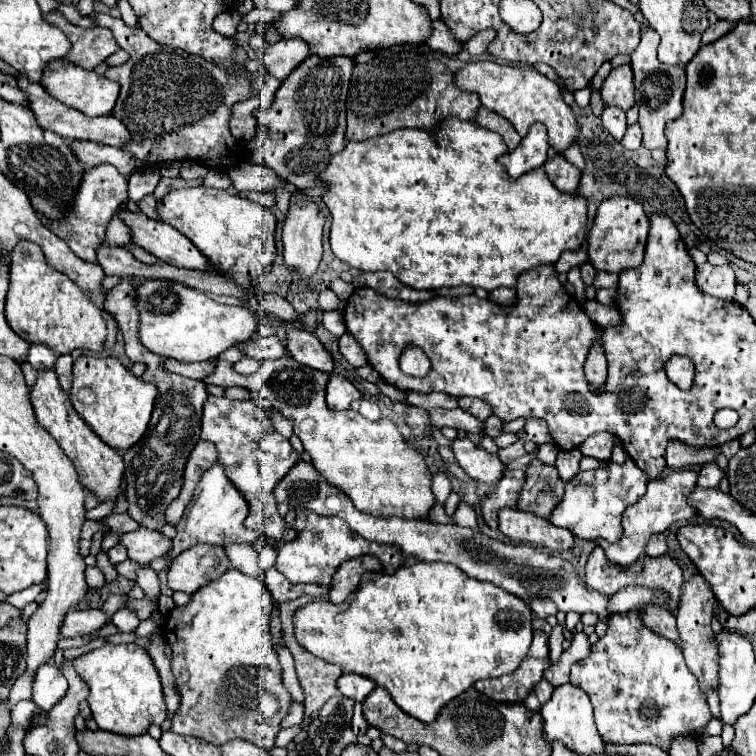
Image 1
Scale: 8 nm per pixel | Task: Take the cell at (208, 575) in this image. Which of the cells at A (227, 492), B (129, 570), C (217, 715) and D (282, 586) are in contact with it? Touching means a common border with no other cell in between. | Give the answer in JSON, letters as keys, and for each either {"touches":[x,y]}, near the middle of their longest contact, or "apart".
{"A":{"touches":[190,547]},"B":"apart","C":{"touches":[212,581]},"D":"apart"}

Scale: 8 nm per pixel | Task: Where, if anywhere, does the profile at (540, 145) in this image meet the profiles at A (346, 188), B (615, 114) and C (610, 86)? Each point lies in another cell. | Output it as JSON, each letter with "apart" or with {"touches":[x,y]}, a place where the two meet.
{"A":{"touches":[507,170]},"B":"apart","C":"apart"}

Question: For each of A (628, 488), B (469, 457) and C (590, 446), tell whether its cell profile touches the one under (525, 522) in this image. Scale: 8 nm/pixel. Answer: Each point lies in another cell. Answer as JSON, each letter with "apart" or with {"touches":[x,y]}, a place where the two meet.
{"A":{"touches":[563,527]},"B":"apart","C":"apart"}

